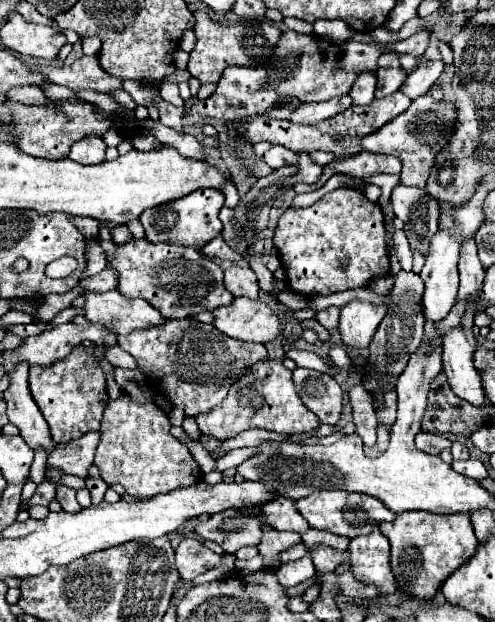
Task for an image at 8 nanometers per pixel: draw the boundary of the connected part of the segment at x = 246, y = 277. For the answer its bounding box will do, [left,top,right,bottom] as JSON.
[224,266,258,300]

